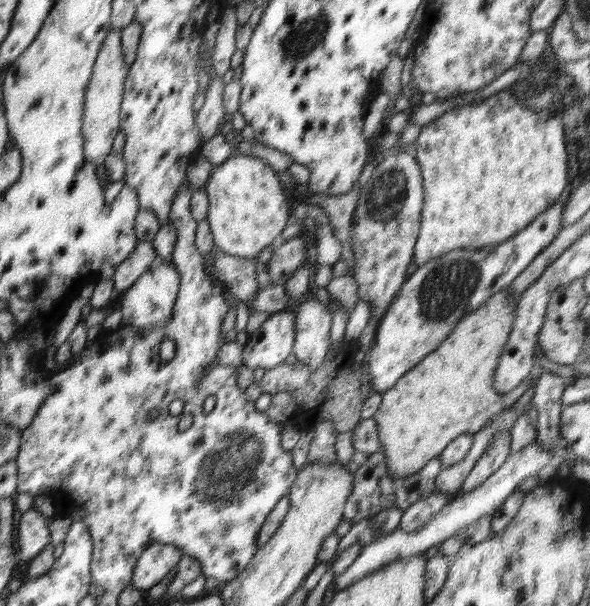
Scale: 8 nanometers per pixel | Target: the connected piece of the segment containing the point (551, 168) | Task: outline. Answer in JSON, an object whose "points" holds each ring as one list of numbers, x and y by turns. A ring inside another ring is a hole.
{"points":[[506,91,494,93,489,97,482,102,468,104,468,106,446,112,440,118,436,118,432,122,423,125,419,136,413,142,415,157,421,166,423,184,424,206,421,210,420,230,413,254,414,262,420,266,433,258,441,257,442,254,449,254,457,249,474,250,484,249,487,245,498,246,498,244,502,244,502,242,532,224,533,220,549,206,565,198,565,189,569,179,569,166,567,163,565,131,563,130,563,122,560,117,555,116,551,107,542,110,542,112,534,112,531,108,525,107,521,100,516,98,518,96]]}

